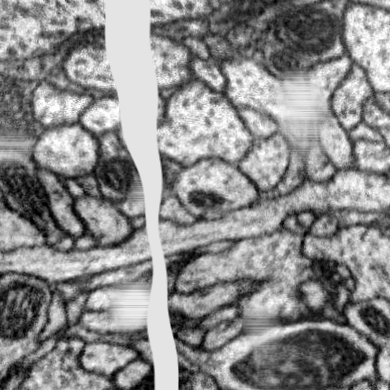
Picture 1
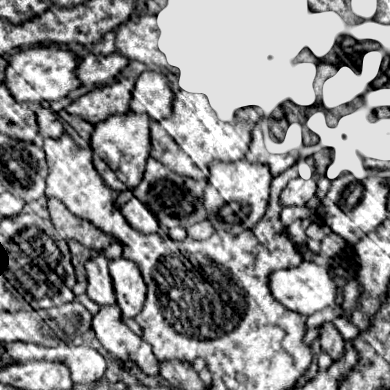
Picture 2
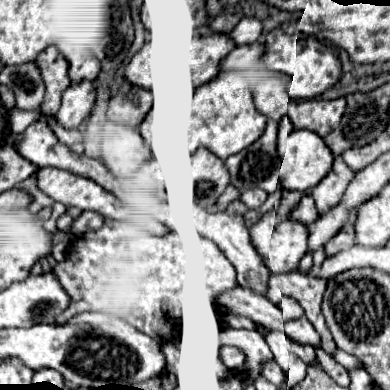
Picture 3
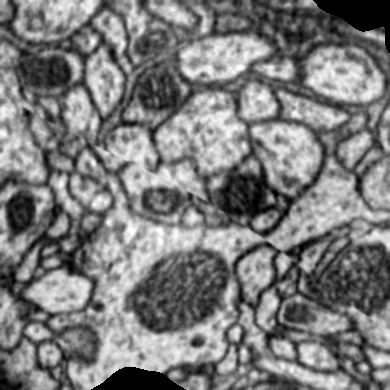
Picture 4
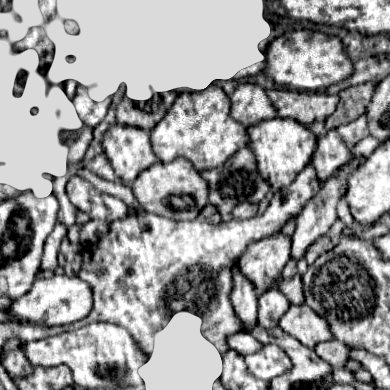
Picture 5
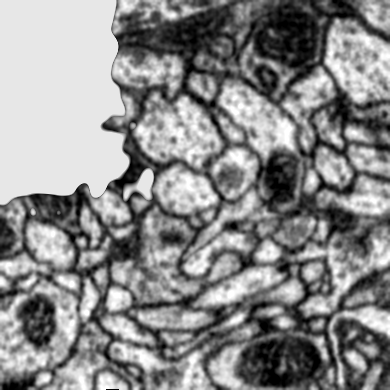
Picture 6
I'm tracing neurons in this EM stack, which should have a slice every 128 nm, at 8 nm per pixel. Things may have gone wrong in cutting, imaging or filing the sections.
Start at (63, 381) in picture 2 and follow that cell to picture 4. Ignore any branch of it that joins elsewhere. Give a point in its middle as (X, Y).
(315, 356)

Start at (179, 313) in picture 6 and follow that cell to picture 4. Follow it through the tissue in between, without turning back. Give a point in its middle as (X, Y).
(296, 313)

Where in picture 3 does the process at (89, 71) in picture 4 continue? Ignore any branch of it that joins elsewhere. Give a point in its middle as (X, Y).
(78, 99)

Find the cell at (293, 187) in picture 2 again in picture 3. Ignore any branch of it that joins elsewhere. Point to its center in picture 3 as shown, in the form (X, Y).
(72, 191)

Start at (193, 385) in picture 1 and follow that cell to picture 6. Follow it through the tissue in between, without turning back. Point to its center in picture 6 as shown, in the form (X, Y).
(167, 385)

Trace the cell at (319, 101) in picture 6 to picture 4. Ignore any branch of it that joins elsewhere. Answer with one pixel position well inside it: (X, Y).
(110, 25)

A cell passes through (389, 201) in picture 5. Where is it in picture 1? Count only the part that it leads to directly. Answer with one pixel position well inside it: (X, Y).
(12, 231)

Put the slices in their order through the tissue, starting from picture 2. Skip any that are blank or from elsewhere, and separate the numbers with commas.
2, 4, 5, 3, 1, 6

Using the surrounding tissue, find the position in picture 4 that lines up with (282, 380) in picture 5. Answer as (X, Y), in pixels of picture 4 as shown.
(275, 365)

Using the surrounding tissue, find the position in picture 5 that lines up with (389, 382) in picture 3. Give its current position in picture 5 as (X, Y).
(383, 372)

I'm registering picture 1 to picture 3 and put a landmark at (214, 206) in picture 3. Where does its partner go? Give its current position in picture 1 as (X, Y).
(198, 215)

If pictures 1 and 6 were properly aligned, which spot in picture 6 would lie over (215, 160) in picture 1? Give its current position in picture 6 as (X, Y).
(194, 162)

